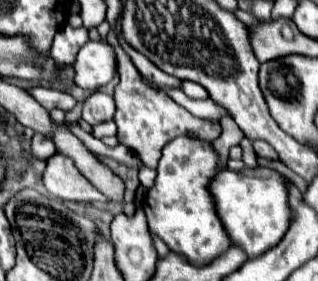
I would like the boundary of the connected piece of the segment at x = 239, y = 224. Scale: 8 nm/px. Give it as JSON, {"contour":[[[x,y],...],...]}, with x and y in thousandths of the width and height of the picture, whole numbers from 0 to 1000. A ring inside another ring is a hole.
{"contour":[[[764,598],[752,612],[701,605],[664,648],[689,776],[739,875],[764,883],[783,918],[821,911],[896,840],[915,783],[909,641],[846,598]]]}

